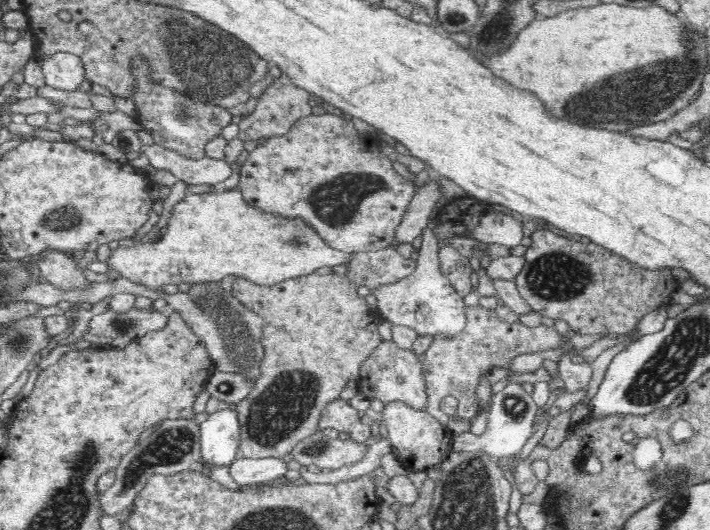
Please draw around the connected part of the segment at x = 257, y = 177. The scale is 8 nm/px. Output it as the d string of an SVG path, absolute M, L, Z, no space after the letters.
M307 114L297 118L292 126L282 134L270 135L270 138L261 139L256 148L248 150L244 160L240 162L240 178L238 187L244 193L244 197L249 203L265 208L269 212L280 212L285 216L300 216L310 222L316 232L326 241L328 246L344 252L350 251L373 251L381 249L388 243L395 240L395 229L399 224L399 218L408 204L413 184L410 180L402 178L400 186L400 198L404 196L406 203L398 200L398 194L390 188L376 188L380 186L380 180L370 180L370 176L358 176L358 174L342 174L344 166L354 166L354 152L362 148L362 168L368 170L370 174L376 176L376 168L382 166L382 162L376 162L376 152L372 154L368 148L368 140L374 141L376 150L376 140L373 135L364 136L362 142L356 136L350 120L344 120L342 116L336 114Z

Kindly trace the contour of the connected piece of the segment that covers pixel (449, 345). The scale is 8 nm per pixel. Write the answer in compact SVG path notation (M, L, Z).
M480 305L466 306L465 316L467 317L467 321L461 331L454 336L450 336L450 338L441 338L441 336L439 338L438 336L432 338L430 346L427 348L422 358L422 369L427 396L424 410L438 424L444 426L446 426L449 421L449 418L441 408L441 402L444 398L450 396L450 400L457 405L457 411L460 415L466 415L466 417L475 416L477 412L476 389L478 386L478 376L480 376L480 374L486 374L486 368L492 370L493 367L502 368L502 366L508 366L508 360L517 354L548 350L548 348L556 346L556 344L560 342L560 339L563 339L564 335L566 335L558 333L552 326L546 327L543 324L538 327L527 327L520 321L508 324L506 321L502 321L494 310L482 308Z

